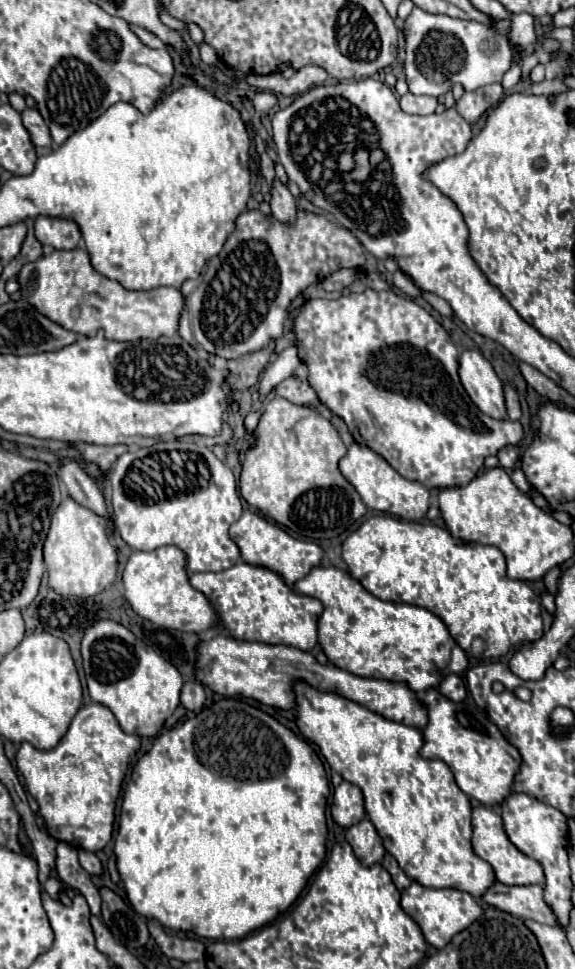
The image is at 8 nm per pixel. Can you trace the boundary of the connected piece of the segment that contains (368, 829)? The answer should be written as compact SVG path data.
M365 817L359 823L351 825L345 833L347 843L353 847L355 855L359 857L359 861L363 865L375 865L383 859L385 855L385 847L383 841L379 837L379 833L375 831L373 823Z

